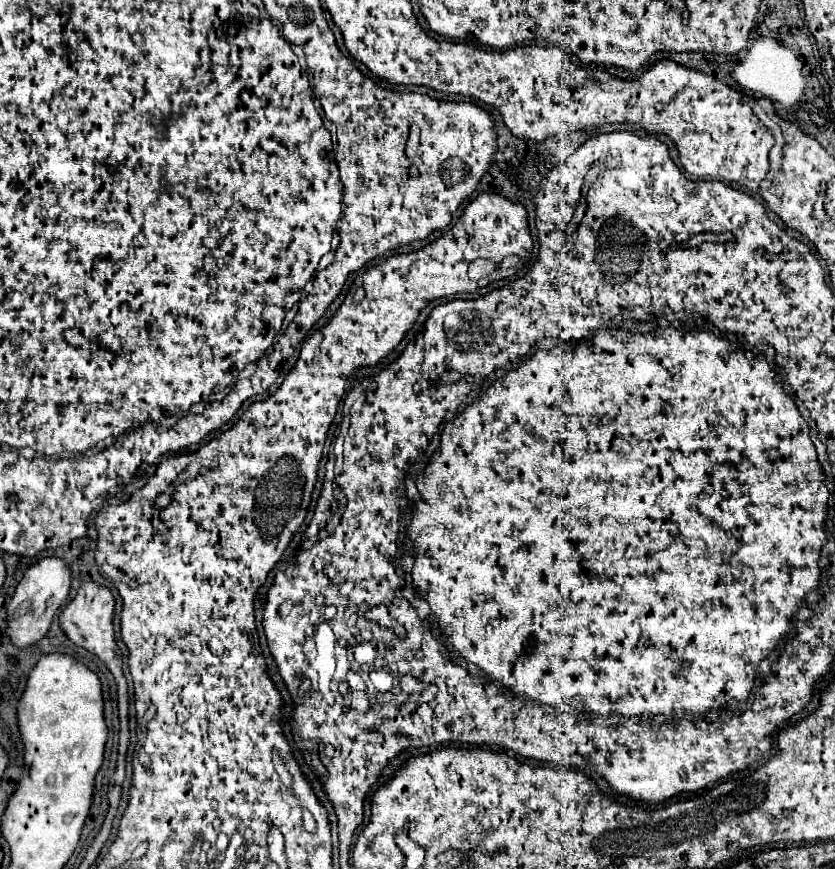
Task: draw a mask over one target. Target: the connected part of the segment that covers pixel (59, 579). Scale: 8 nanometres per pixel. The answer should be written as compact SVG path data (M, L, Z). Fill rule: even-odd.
M44 557L24 573L8 605L8 635L12 637L16 647L34 645L36 641L40 641L40 637L46 635L54 619L54 613L66 603L70 595L70 583L72 583L70 565L60 557Z

